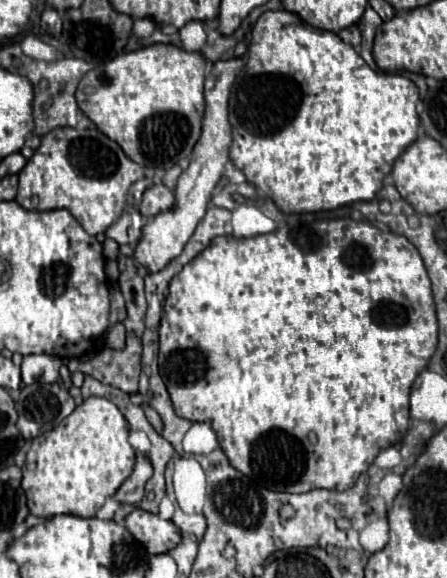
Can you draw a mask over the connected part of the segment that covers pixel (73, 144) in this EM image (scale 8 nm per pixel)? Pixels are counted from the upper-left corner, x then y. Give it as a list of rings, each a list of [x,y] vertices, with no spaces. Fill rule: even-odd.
[[[56,128],[42,136],[40,148],[20,172],[16,202],[26,210],[66,208],[80,226],[96,236],[114,224],[126,202],[128,188],[144,178],[144,168],[134,164],[122,148],[96,128]]]

